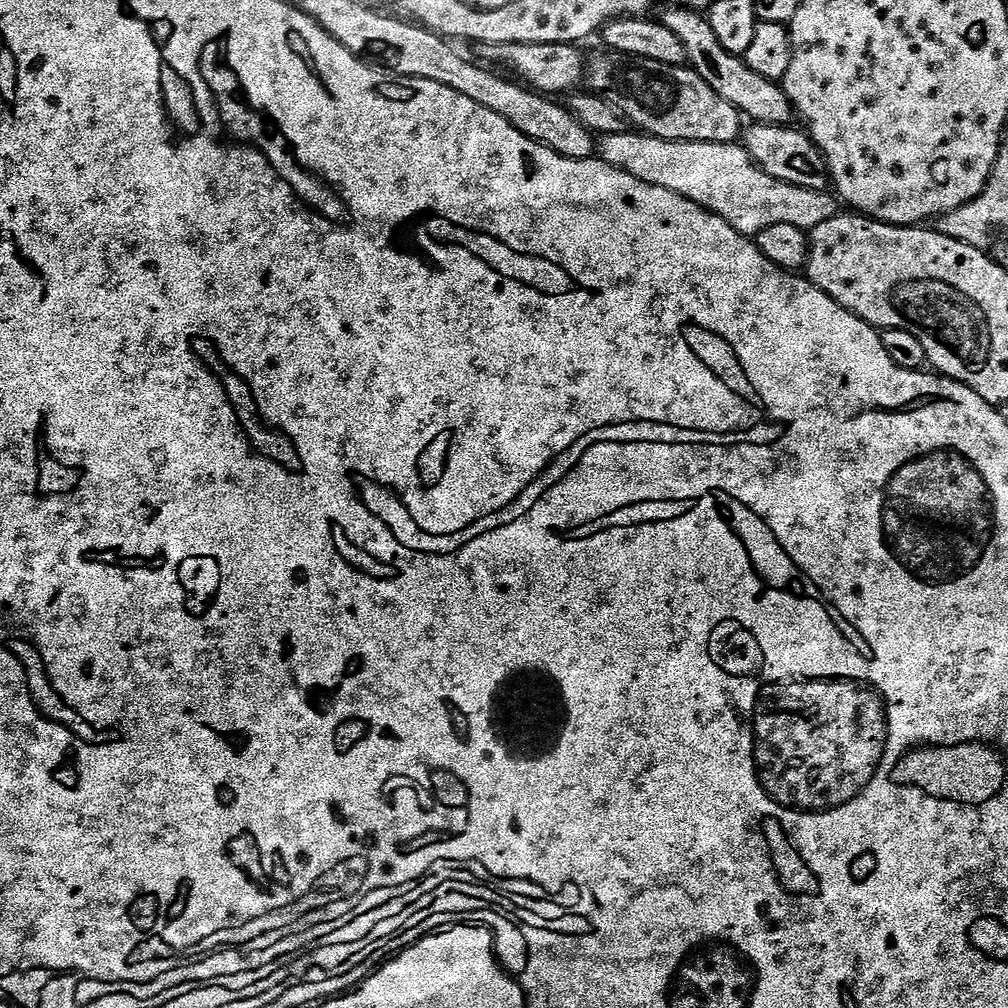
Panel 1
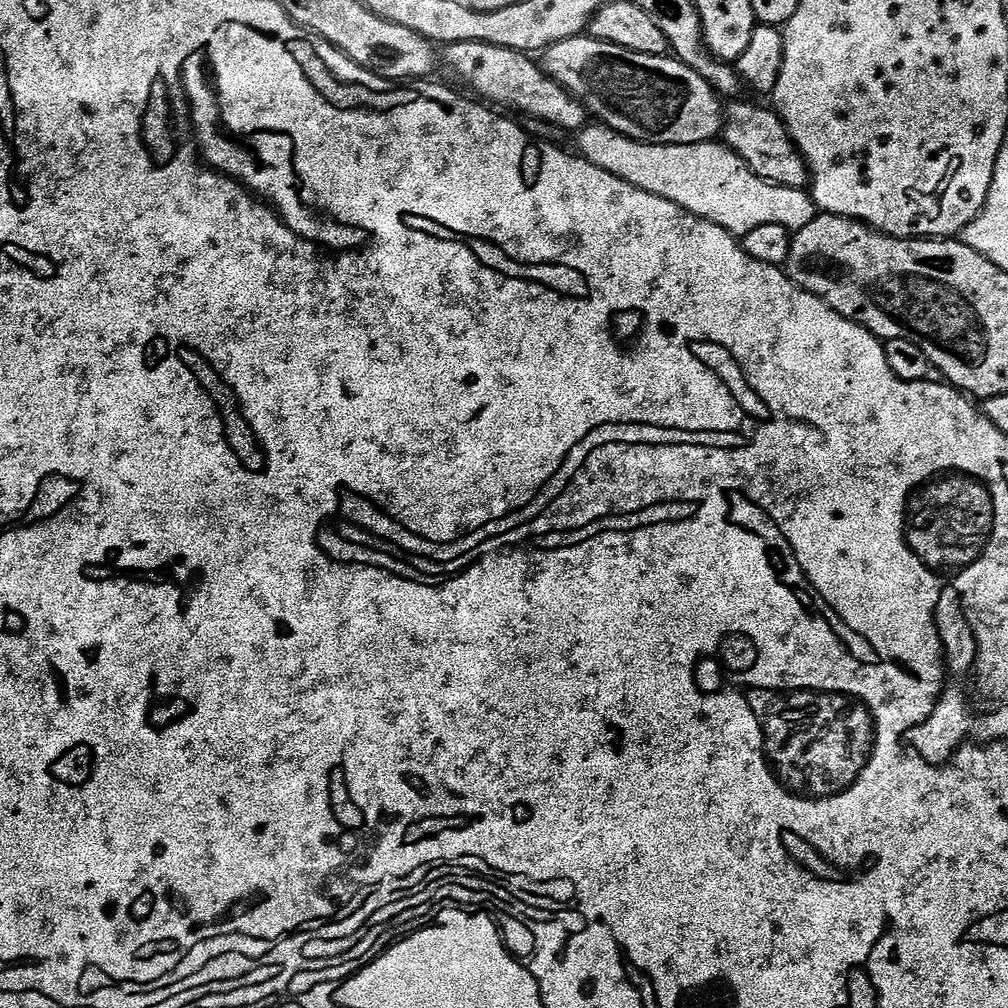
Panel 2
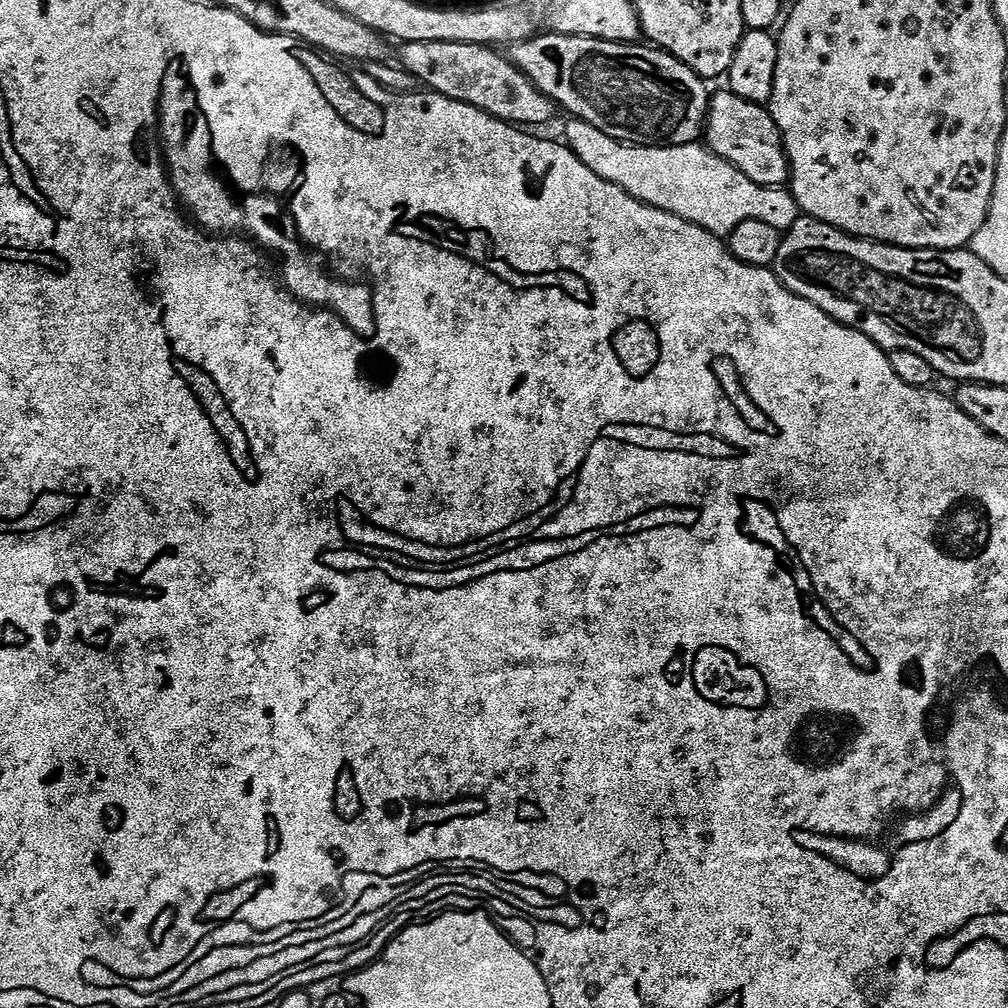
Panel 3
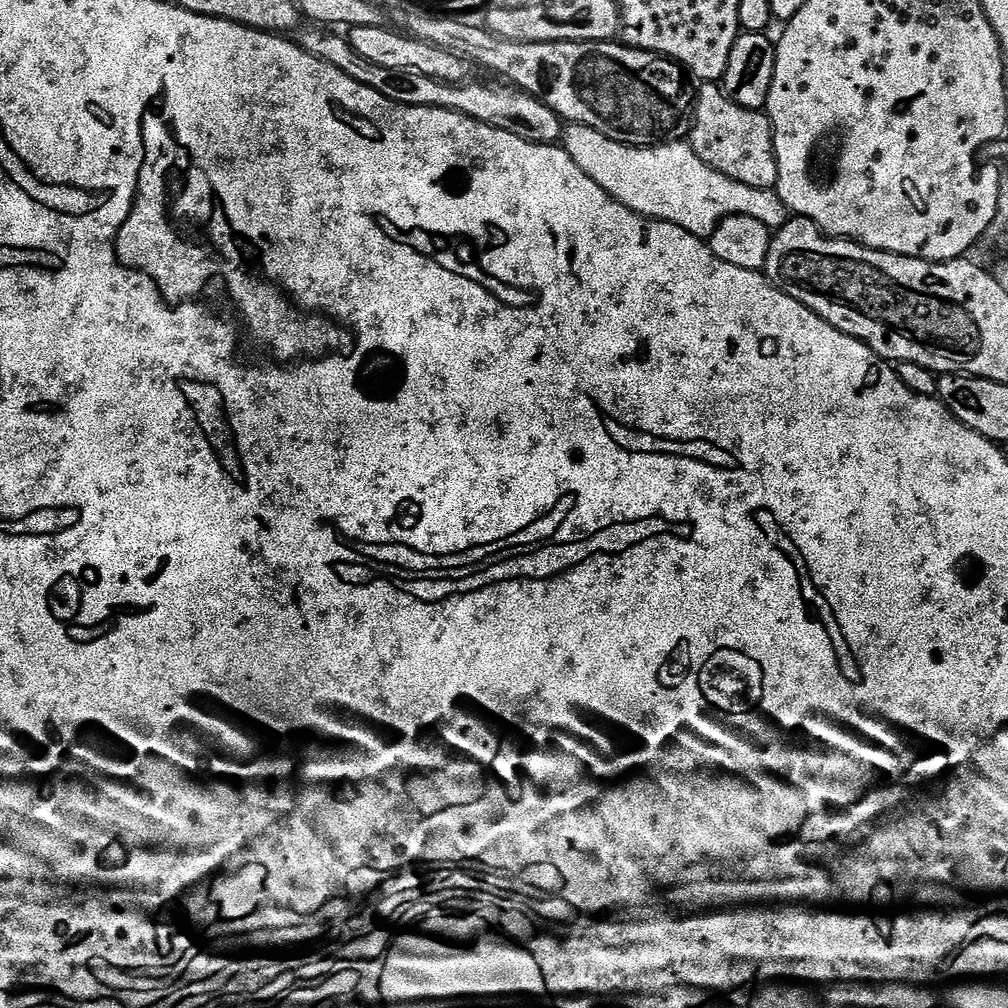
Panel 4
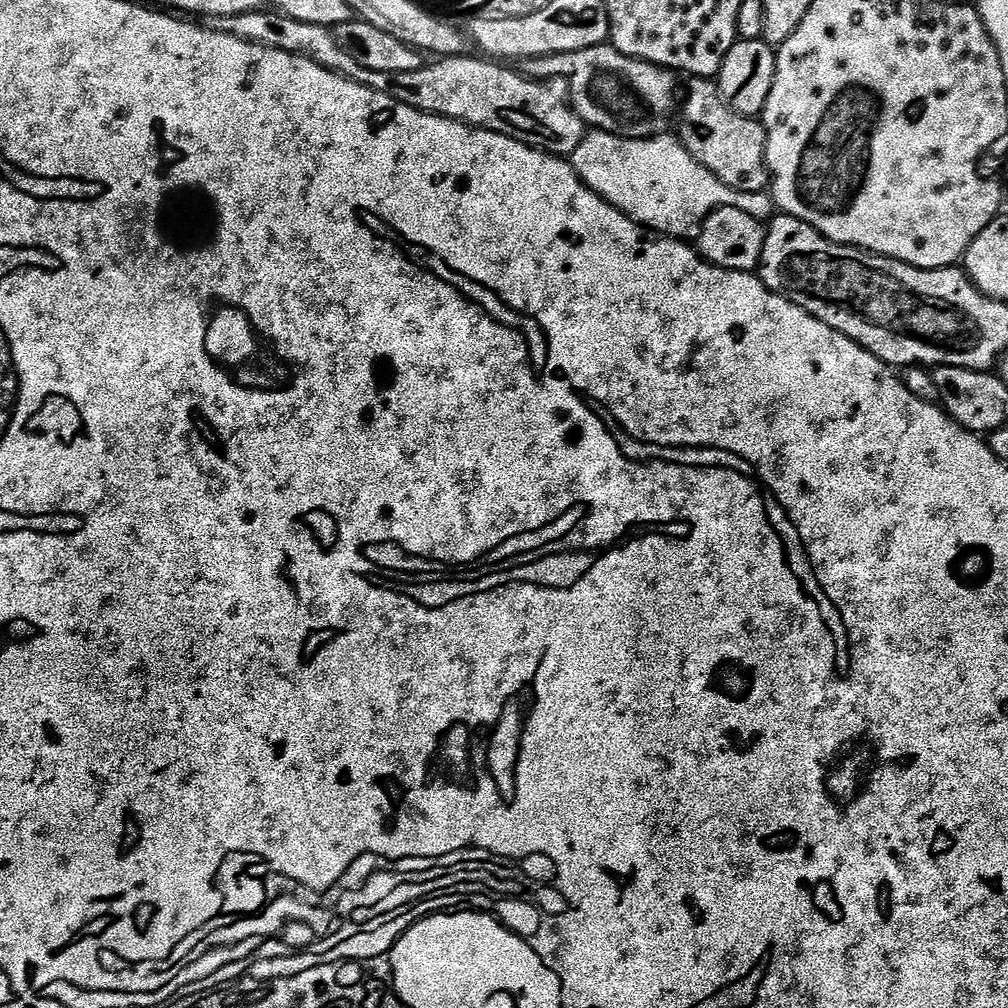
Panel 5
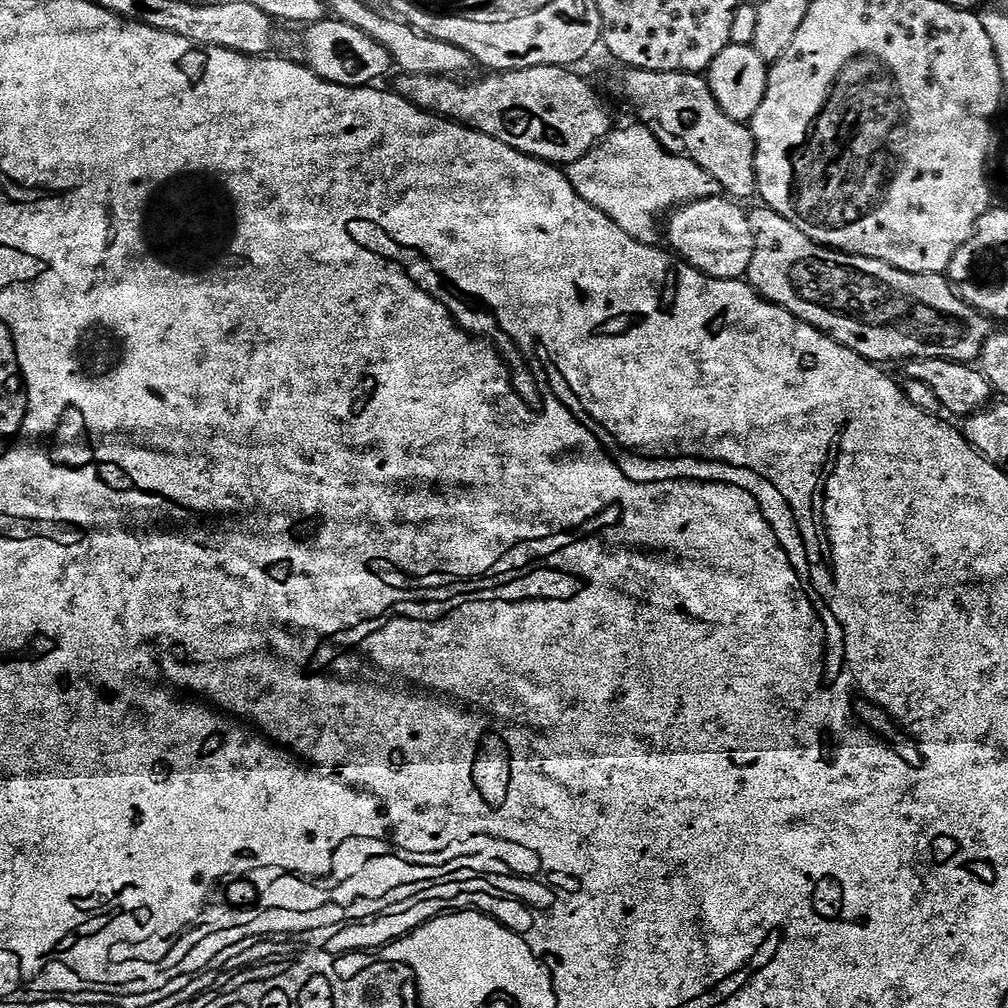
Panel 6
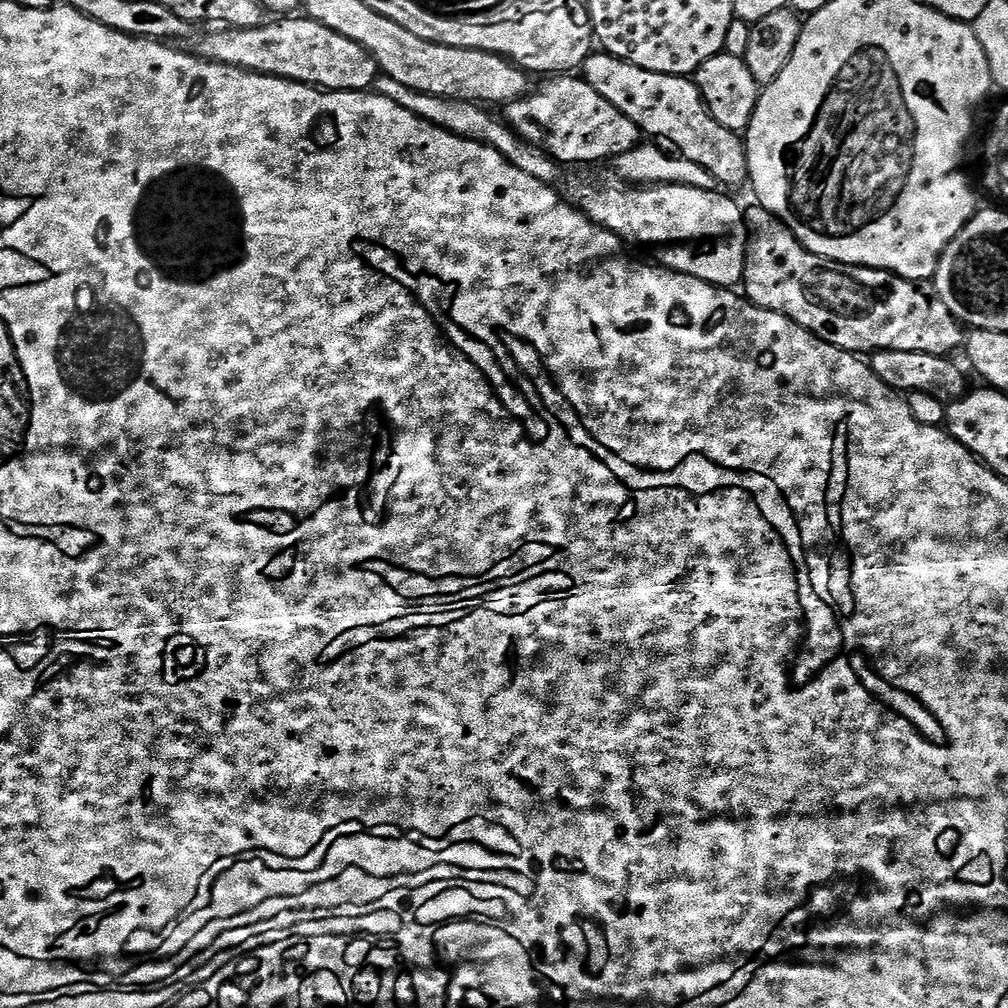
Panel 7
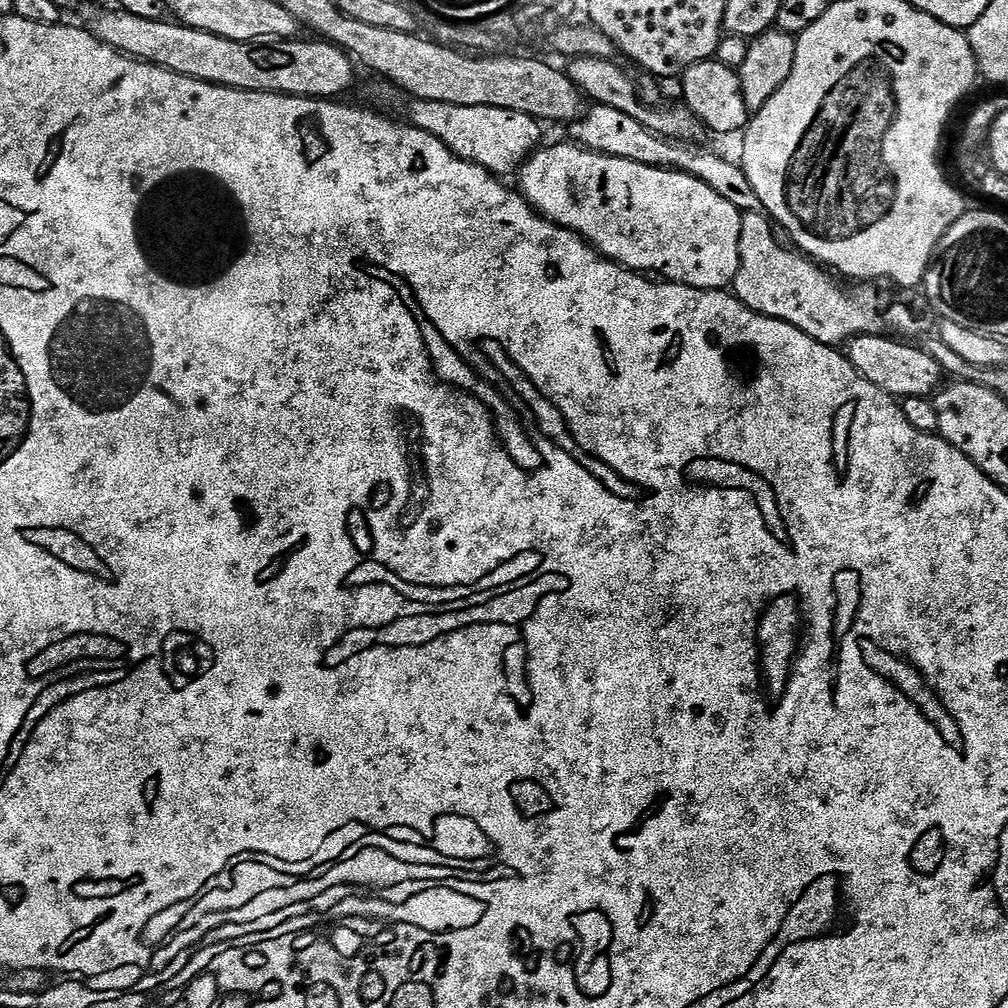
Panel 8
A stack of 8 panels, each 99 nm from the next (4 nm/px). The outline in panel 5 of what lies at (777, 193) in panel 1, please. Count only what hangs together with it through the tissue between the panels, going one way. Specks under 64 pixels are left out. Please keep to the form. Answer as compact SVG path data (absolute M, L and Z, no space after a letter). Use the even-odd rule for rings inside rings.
M599 130L585 131L582 142L570 157L573 170L580 176L580 181L590 190L594 190L606 202L610 202L620 212L635 220L637 224L661 236L688 238L695 233L711 212L717 208L737 208L750 218L767 222L777 211L776 201L767 191L735 192L726 182L722 182L706 166L699 164L684 149L684 145L672 134L651 136L648 140L631 140L625 136L615 136Z

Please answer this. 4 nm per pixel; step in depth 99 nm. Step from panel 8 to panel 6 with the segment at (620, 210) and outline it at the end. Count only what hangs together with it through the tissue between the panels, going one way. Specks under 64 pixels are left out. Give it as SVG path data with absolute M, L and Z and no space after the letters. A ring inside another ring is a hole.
M719 195L675 209L666 220L666 240L668 236L671 251L707 276L723 280L747 277L756 235L750 230L748 212L740 208L743 207L737 201Z

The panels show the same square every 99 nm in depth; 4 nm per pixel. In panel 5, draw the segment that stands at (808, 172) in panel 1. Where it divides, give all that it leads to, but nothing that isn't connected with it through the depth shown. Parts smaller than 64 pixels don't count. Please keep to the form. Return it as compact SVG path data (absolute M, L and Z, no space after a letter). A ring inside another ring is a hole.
M692 78L687 81L688 97L683 97L678 112L678 139L710 174L714 174L735 192L762 192L769 187L768 131L759 119L738 114L720 97L720 89L711 79Z

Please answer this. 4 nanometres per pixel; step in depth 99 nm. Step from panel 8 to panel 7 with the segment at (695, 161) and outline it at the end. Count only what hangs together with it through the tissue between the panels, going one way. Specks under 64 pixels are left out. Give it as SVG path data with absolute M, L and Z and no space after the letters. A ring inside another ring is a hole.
M556 74L540 89L529 91L527 96L513 100L503 109L503 119L517 136L532 144L557 164L596 164L599 160L615 161L616 157L634 150L641 143L640 127L618 106L613 106L576 74Z

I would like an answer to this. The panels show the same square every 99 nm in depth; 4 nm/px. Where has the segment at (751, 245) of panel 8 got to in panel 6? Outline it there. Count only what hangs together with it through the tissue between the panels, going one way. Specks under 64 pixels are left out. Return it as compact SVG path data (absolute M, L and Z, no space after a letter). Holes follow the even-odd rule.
M767 206L759 207L748 212L750 230L756 235L756 241L754 242L754 258L750 258L750 266L746 277L748 283L756 289L756 293L759 296L763 296L771 304L777 304L778 307L786 309L802 322L806 322L812 328L817 328L819 332L824 332L830 338L834 338L834 342L854 350L854 354L858 354L863 360L871 360L874 364L888 366L891 360L904 360L903 362L911 362L913 360L953 360L959 364L979 361L980 351L994 331L993 321L989 317L982 315L978 310L971 308L956 293L956 289L953 288L952 282L947 275L938 272L914 274L906 270L898 270L881 260L866 258L865 256L852 256L849 252L837 252L836 249L826 248L823 244L814 242L806 234L802 234L802 230L798 230L798 226L794 226L794 222L782 218L782 214L778 214L773 208Z

